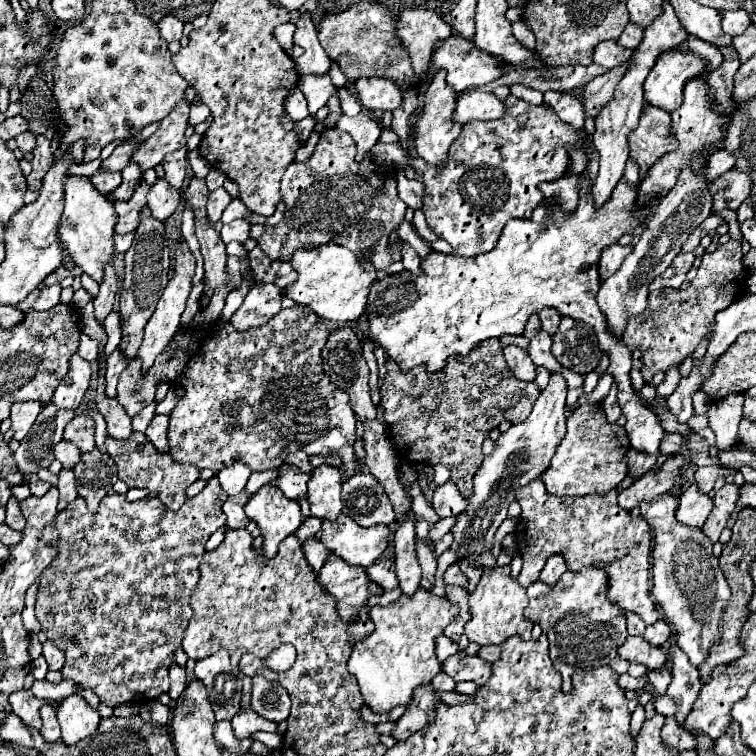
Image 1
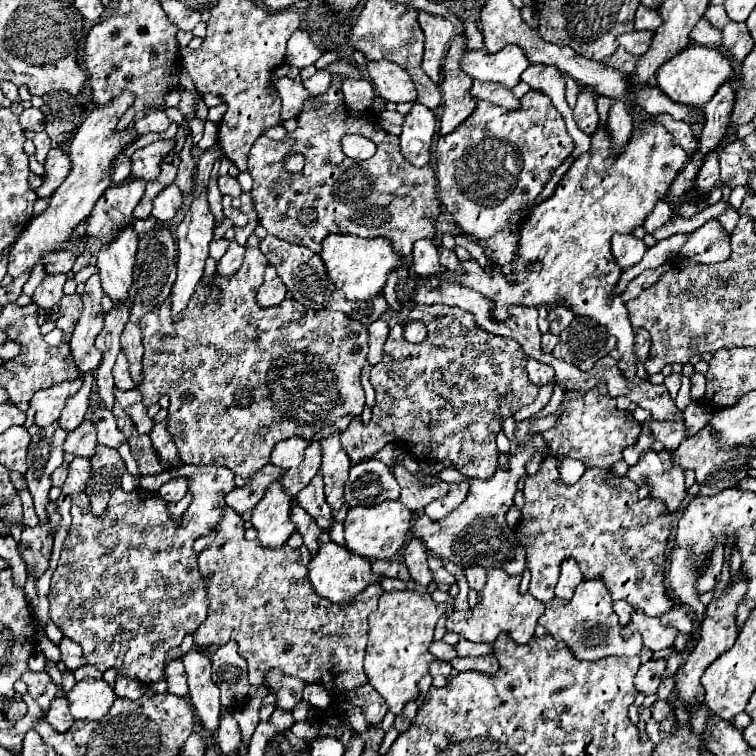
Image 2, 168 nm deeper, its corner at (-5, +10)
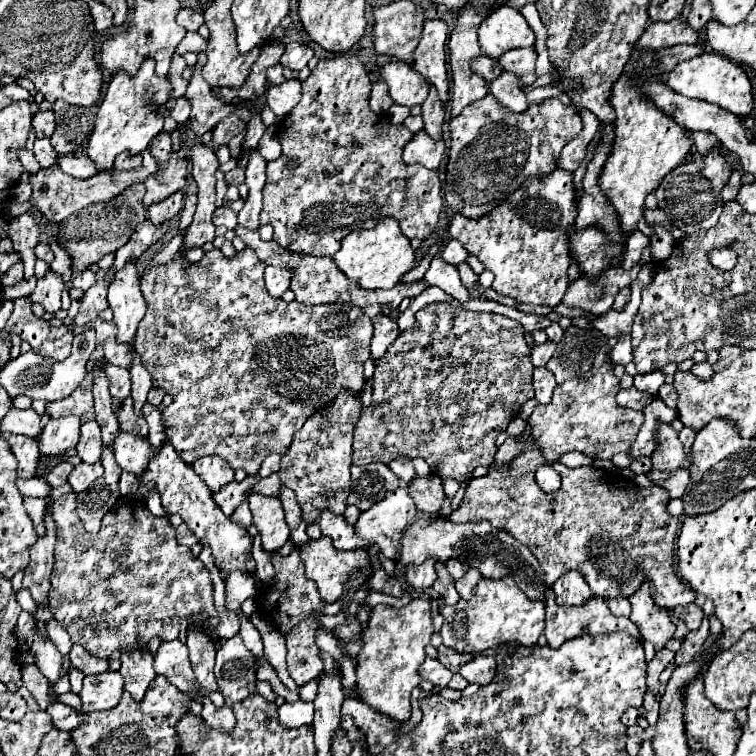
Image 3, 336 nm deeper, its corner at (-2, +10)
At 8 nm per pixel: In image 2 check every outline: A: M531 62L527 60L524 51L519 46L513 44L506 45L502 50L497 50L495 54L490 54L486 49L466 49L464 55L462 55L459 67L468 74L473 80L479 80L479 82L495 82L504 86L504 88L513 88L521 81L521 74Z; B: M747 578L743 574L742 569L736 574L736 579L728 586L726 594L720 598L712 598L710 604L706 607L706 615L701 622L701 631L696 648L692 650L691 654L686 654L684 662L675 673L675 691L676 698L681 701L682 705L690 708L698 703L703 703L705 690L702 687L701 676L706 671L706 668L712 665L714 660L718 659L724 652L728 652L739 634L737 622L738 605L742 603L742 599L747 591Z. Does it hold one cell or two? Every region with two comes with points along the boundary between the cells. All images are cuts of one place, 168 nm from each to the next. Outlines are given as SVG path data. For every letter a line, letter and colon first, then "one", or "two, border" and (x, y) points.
A: one
B: one

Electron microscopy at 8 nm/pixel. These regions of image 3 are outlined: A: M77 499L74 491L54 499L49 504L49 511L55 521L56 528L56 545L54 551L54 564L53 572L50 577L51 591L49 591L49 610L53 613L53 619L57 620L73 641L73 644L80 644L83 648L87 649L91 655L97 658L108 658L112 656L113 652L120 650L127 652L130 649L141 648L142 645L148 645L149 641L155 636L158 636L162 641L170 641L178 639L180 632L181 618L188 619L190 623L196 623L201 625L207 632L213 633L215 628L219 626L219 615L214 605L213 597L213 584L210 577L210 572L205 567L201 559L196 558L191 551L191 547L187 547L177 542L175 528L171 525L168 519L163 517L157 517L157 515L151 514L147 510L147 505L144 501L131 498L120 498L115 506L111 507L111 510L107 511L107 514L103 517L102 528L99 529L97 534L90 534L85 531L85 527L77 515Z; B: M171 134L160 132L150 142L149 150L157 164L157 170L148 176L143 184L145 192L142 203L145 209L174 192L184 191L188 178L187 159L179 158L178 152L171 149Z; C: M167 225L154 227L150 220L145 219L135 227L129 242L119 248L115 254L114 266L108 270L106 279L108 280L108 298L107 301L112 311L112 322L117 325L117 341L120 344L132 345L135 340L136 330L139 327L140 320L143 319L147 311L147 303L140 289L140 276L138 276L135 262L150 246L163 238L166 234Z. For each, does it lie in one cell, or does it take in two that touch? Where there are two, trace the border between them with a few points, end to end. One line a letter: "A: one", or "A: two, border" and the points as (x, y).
A: one
B: one
C: two, border (134, 263), (128, 261), (121, 269), (117, 270), (113, 267)

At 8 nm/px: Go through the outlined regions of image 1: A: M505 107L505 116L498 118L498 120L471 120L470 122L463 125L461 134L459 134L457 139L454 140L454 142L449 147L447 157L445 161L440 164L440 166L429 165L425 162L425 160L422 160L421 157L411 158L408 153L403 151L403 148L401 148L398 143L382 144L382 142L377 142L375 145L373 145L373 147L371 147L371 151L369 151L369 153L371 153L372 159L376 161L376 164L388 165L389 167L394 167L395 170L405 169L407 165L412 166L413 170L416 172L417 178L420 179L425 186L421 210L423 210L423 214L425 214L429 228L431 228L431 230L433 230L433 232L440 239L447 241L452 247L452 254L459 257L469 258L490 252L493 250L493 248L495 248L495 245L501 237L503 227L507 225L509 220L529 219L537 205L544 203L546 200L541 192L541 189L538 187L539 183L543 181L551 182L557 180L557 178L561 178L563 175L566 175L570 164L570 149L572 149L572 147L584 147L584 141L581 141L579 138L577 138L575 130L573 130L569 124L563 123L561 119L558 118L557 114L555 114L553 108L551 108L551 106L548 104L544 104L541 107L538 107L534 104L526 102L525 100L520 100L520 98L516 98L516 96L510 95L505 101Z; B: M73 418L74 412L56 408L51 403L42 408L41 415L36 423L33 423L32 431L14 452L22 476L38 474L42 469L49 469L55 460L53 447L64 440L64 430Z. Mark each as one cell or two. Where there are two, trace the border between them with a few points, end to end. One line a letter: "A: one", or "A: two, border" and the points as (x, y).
A: one
B: one

